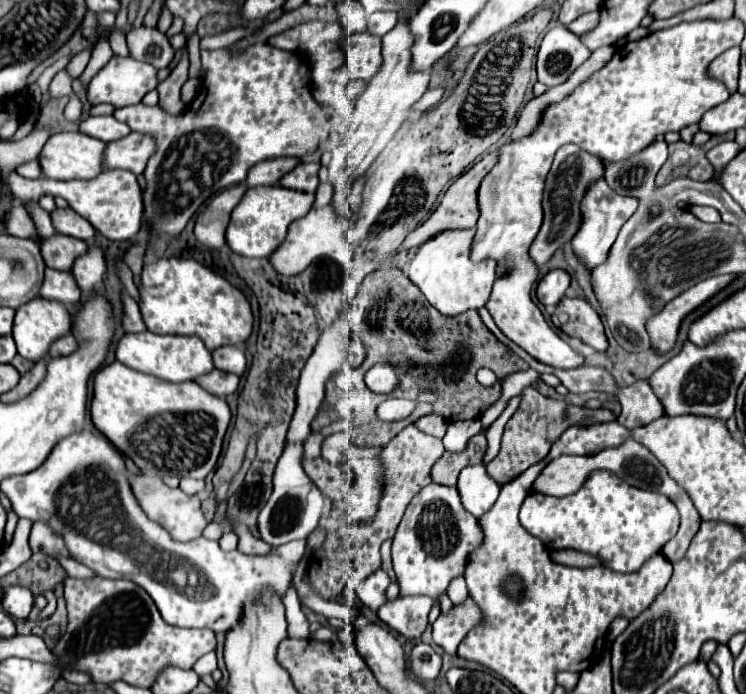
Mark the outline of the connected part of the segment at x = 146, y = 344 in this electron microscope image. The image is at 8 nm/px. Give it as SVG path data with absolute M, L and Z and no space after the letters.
M150 331L144 333L126 333L116 347L116 359L130 369L154 375L164 381L182 383L192 381L214 369L212 353L204 347L198 337L176 337L176 335L156 335Z

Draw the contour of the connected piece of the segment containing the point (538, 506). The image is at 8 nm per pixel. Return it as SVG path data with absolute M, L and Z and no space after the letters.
M592 471L580 491L568 497L550 497L530 491L520 509L522 527L536 535L550 551L576 549L606 561L606 567L630 573L638 571L646 559L660 553L664 543L678 531L680 515L676 505L662 493L628 485L612 471Z

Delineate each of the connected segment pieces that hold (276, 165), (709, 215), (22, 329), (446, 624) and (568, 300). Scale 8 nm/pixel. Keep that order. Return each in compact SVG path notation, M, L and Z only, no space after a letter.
M278 157L278 159L266 159L266 163L256 163L246 177L248 187L258 185L276 185L282 175L286 175L290 169L294 169L300 163L298 157Z
M690 207L690 211L696 219L702 219L704 223L718 223L720 221L720 213L712 207Z
M36 297L24 305L20 305L16 309L16 315L14 315L14 327L12 327L12 337L16 341L16 347L18 347L18 353L24 357L24 359L30 359L30 361L36 361L36 359L42 359L46 357L50 345L70 333L72 329L72 319L70 319L70 313L66 307L62 307L62 303L50 303L48 299L42 299L42 297Z
M468 597L460 605L452 605L448 613L440 613L440 617L432 623L434 643L440 645L446 653L456 655L456 649L460 641L466 637L466 633L482 623L482 611L480 607Z
M564 297L552 313L552 323L568 337L576 337L596 351L606 351L608 347L600 315L580 297Z

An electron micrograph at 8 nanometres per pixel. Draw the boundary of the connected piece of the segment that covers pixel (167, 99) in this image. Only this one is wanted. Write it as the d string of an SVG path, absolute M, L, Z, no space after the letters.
M188 55L182 57L182 61L178 63L178 67L172 69L172 73L168 75L168 79L164 79L156 91L160 95L160 107L172 115L178 115L180 111L184 111L184 103L180 99L180 89L188 79Z

